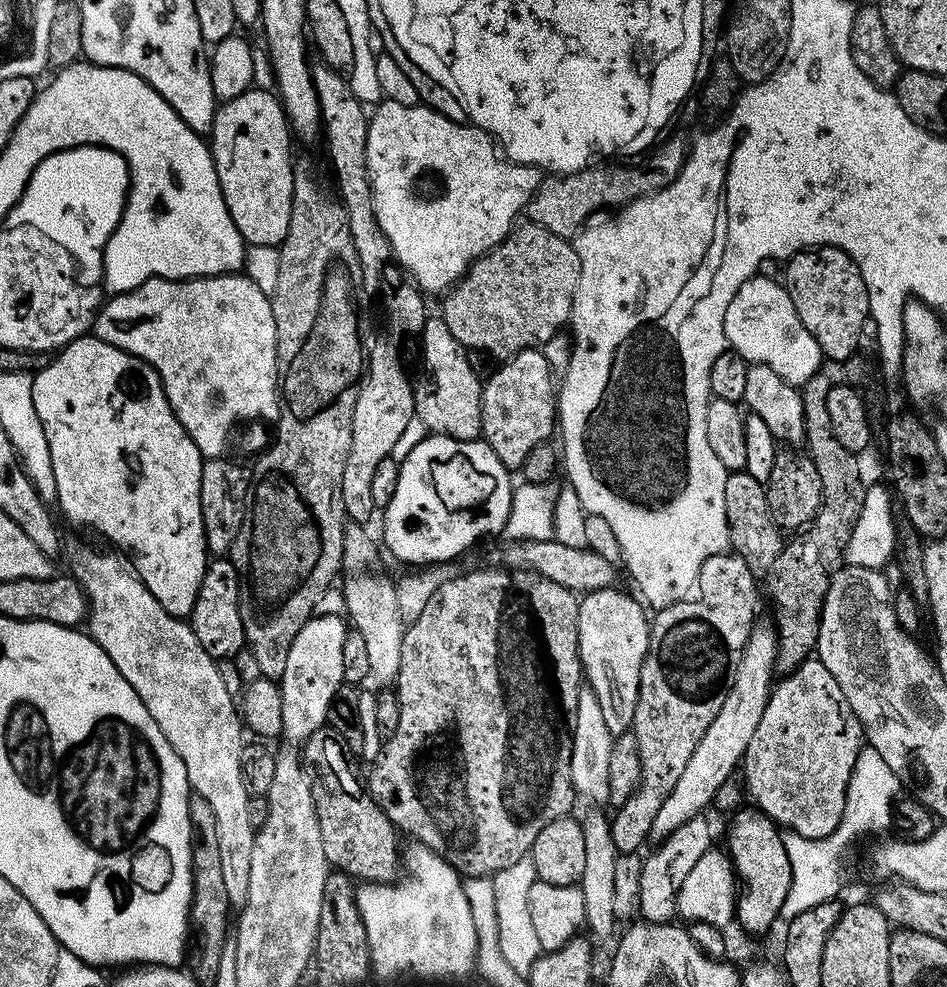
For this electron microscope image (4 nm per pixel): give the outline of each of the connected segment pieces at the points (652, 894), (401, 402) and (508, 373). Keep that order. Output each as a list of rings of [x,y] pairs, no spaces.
[[[698,815],[690,818],[690,822],[682,822],[678,830],[674,830],[666,839],[659,841],[656,849],[649,856],[643,857],[642,882],[638,882],[638,902],[639,915],[647,923],[666,924],[677,915],[678,890],[682,890],[682,882],[686,882],[691,868],[713,843],[712,828],[704,819],[703,815]]]
[[[380,340],[376,345],[371,345],[370,351],[366,356],[366,375],[360,386],[360,393],[358,394],[358,402],[354,406],[354,422],[352,423],[352,437],[350,438],[350,450],[346,454],[346,462],[344,463],[344,469],[342,470],[342,502],[344,503],[344,514],[349,521],[352,522],[367,522],[372,515],[377,511],[374,506],[374,493],[371,488],[374,487],[374,470],[378,467],[378,462],[382,462],[382,458],[392,455],[394,450],[394,444],[401,437],[403,430],[409,425],[412,417],[416,415],[416,393],[414,391],[413,381],[408,381],[408,376],[404,373],[404,364],[400,361],[400,352],[396,349],[396,344],[392,340]]]
[[[527,348],[509,356],[503,361],[500,369],[493,371],[483,381],[480,397],[482,398],[482,438],[498,454],[498,462],[502,462],[509,470],[520,470],[526,462],[526,456],[534,446],[544,441],[551,441],[558,428],[558,384],[552,375],[552,368],[546,362],[543,351]]]

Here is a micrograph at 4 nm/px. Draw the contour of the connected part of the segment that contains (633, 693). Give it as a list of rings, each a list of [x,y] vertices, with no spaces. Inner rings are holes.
[[[613,586],[587,593],[580,600],[578,610],[578,650],[582,676],[587,687],[594,690],[594,698],[598,698],[598,706],[602,706],[602,718],[614,734],[629,731],[632,726],[650,625],[645,605],[635,595],[627,596],[618,589]]]

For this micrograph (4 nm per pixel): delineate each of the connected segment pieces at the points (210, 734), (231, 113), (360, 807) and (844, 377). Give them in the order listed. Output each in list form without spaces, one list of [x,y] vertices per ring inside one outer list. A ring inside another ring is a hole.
[[[76,548],[72,552],[71,575],[75,576],[88,595],[87,631],[98,642],[98,646],[102,646],[102,650],[110,654],[110,662],[118,666],[122,678],[126,678],[126,682],[134,686],[138,698],[142,698],[146,710],[150,710],[150,718],[158,722],[158,730],[166,734],[170,746],[174,746],[178,758],[182,758],[191,791],[210,802],[214,818],[218,822],[218,851],[222,857],[222,875],[228,902],[233,909],[239,910],[244,907],[250,890],[250,854],[254,854],[257,829],[250,826],[250,797],[246,794],[246,786],[242,786],[242,720],[238,715],[237,705],[218,674],[217,661],[206,654],[206,650],[202,650],[191,623],[162,610],[162,602],[158,602],[158,598],[154,598],[154,594],[146,590],[135,571],[119,555],[108,552],[95,552],[92,548]]]
[[[253,86],[217,107],[210,133],[212,161],[226,210],[245,245],[278,246],[286,238],[294,190],[292,140],[288,115],[275,91]]]
[[[327,726],[310,734],[302,745],[303,766],[311,776],[318,830],[322,830],[322,850],[333,869],[343,870],[353,878],[361,876],[359,879],[364,882],[391,884],[402,872],[402,852],[399,847],[396,849],[398,829],[372,801],[351,758],[344,739]]]
[[[857,354],[849,360],[829,360],[825,359],[817,372],[802,386],[800,397],[802,398],[802,410],[804,411],[804,444],[810,459],[820,475],[822,482],[822,498],[820,499],[820,509],[816,512],[815,518],[809,522],[803,530],[797,531],[793,540],[789,539],[784,545],[784,549],[774,558],[771,568],[766,573],[768,579],[768,592],[772,595],[772,600],[776,603],[776,620],[774,627],[776,630],[776,667],[775,671],[780,674],[793,672],[802,661],[809,659],[813,655],[816,643],[818,642],[818,630],[820,629],[820,615],[824,609],[824,599],[830,590],[832,573],[839,568],[845,567],[846,561],[844,551],[850,542],[850,534],[854,530],[854,522],[858,522],[858,514],[862,510],[864,501],[864,490],[866,480],[860,477],[860,464],[857,453],[846,450],[846,446],[841,446],[838,438],[830,434],[828,427],[828,415],[826,414],[826,394],[832,389],[833,384],[851,384],[860,386],[860,383],[868,376],[868,364]]]

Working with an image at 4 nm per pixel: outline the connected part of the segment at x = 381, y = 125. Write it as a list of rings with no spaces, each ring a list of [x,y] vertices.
[[[384,100],[375,105],[374,111],[366,134],[366,170],[378,226],[390,242],[395,263],[413,276],[409,277],[421,292],[447,293],[479,256],[507,238],[541,182],[541,169],[515,164],[481,128],[468,122],[459,124],[423,103],[402,106],[402,102]]]

